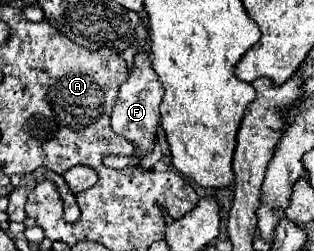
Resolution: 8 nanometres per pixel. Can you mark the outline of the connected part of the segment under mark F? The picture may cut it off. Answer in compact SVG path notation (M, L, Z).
M143 50L133 56L133 68L129 70L129 78L119 86L119 96L117 102L113 104L111 110L111 128L125 136L127 140L133 140L137 146L137 158L143 158L149 154L155 134L157 134L157 124L159 124L159 104L163 98L163 86L159 84L159 78L151 66L149 50Z

